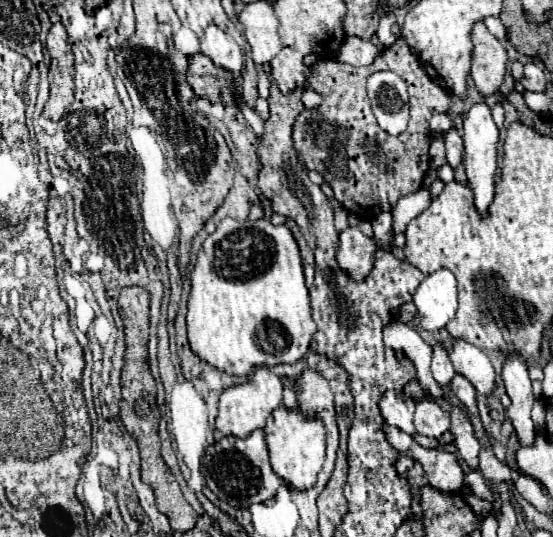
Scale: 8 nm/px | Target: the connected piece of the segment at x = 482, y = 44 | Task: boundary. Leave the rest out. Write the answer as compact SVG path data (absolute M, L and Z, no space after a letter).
M480 21L472 27L470 35L474 49L472 49L472 79L476 91L486 91L486 95L498 93L504 73L506 73L506 49L502 43L486 29Z

